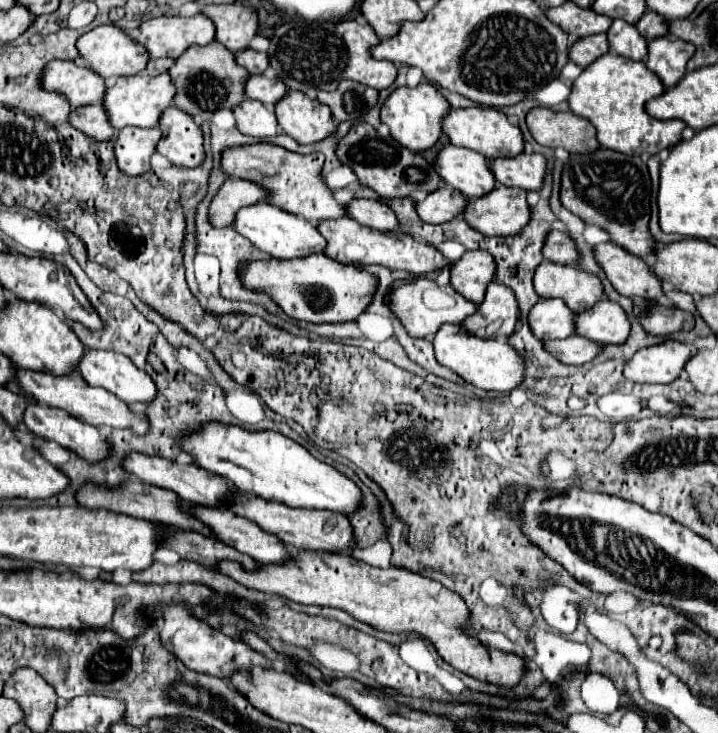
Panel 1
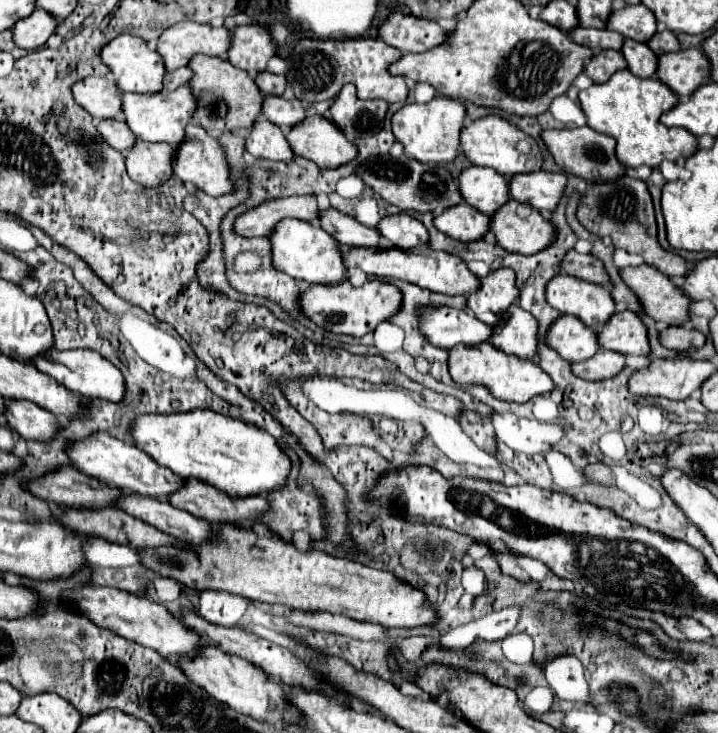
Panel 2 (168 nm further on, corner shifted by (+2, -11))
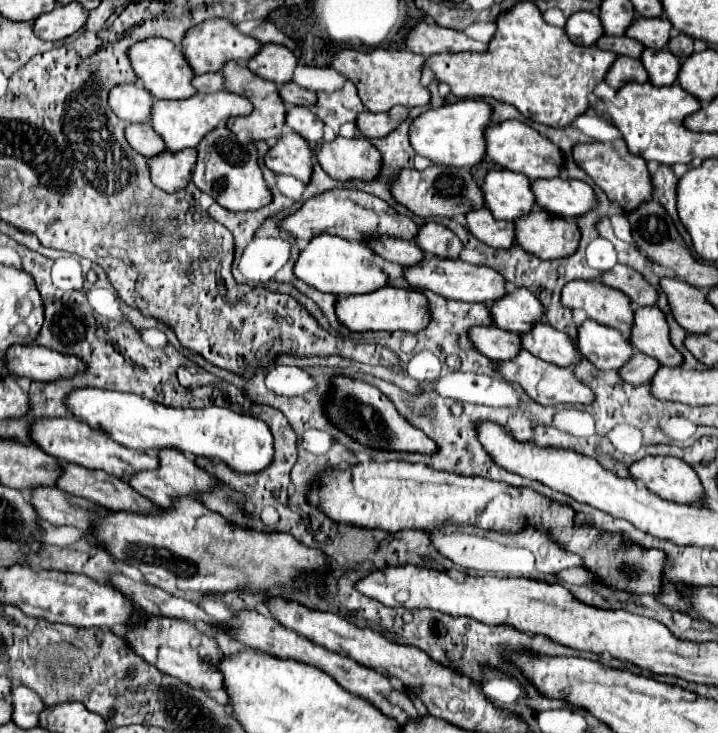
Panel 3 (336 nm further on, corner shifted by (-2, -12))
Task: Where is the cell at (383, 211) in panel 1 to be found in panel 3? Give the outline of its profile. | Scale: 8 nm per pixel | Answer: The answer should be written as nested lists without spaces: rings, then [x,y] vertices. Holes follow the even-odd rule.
[[[427,222],[419,228],[417,246],[423,248],[423,252],[431,252],[433,256],[443,256],[451,260],[457,260],[463,250],[463,242],[449,228],[437,222]]]

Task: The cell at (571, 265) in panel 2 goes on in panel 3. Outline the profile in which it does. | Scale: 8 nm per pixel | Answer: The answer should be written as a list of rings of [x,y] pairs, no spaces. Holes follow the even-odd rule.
[[[617,264],[613,270],[603,274],[603,280],[607,286],[625,292],[633,302],[637,302],[637,306],[657,304],[659,292],[651,284],[647,284],[637,270],[629,268],[629,266]]]

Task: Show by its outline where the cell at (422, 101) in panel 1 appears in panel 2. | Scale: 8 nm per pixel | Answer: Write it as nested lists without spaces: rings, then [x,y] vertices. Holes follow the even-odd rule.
[[[435,97],[429,103],[411,103],[401,107],[391,117],[395,139],[405,147],[405,153],[423,163],[449,163],[459,149],[459,131],[465,121],[463,103],[447,97]]]

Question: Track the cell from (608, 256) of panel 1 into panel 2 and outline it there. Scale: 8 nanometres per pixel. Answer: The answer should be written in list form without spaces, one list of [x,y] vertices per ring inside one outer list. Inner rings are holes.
[[[651,265],[621,267],[621,279],[637,295],[645,315],[665,325],[683,325],[689,317],[689,299],[673,281]]]

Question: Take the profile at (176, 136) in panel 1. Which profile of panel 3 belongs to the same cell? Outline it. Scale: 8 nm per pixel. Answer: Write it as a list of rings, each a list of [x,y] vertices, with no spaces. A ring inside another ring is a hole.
[[[219,126],[213,132],[209,132],[199,144],[199,158],[193,168],[193,182],[201,192],[213,196],[217,204],[231,212],[259,210],[271,204],[273,198],[269,186],[263,180],[257,148],[247,140],[239,140],[225,126]]]

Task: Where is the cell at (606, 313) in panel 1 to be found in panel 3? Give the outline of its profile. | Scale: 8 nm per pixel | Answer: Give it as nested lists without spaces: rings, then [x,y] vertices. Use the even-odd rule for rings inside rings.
[[[657,306],[635,310],[631,342],[639,352],[657,358],[663,366],[681,366],[685,362],[683,354],[671,344],[665,312],[661,312]]]

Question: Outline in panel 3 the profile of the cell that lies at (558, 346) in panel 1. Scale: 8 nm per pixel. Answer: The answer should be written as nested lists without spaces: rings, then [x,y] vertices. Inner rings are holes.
[[[635,354],[631,358],[629,364],[625,364],[619,374],[623,376],[625,382],[631,382],[631,384],[649,384],[655,376],[655,372],[661,368],[659,360],[651,358],[651,356],[645,356],[645,354]]]

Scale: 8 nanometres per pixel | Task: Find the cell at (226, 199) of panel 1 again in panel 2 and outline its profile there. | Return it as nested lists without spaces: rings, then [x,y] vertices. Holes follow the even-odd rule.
[[[315,195],[265,199],[261,205],[241,213],[233,223],[233,231],[241,237],[265,237],[271,233],[275,223],[285,217],[309,221],[315,219],[317,213],[319,207]]]

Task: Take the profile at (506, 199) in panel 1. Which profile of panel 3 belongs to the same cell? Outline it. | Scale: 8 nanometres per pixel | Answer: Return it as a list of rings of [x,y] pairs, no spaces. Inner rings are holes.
[[[533,210],[515,222],[517,244],[539,256],[541,260],[567,258],[577,252],[581,232],[579,226],[561,216],[551,216],[551,212]]]

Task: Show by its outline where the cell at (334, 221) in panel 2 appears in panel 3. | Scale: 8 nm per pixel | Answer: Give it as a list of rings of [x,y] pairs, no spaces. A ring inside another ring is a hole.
[[[377,238],[367,242],[369,248],[373,248],[381,258],[395,262],[403,268],[409,268],[411,264],[419,264],[423,260],[423,250],[407,240],[391,240],[391,238]]]

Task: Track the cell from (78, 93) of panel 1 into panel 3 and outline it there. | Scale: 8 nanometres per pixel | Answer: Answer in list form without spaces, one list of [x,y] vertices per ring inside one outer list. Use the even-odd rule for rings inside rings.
[[[121,84],[115,86],[109,94],[111,110],[125,122],[145,122],[151,118],[153,96],[145,92],[139,84]]]

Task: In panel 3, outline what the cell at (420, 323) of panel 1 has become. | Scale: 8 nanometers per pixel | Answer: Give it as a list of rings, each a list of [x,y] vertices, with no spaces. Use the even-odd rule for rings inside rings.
[[[481,326],[481,328],[471,328],[469,332],[475,348],[489,356],[491,360],[511,360],[515,358],[523,348],[521,348],[521,336],[515,332],[501,330],[497,326]]]

